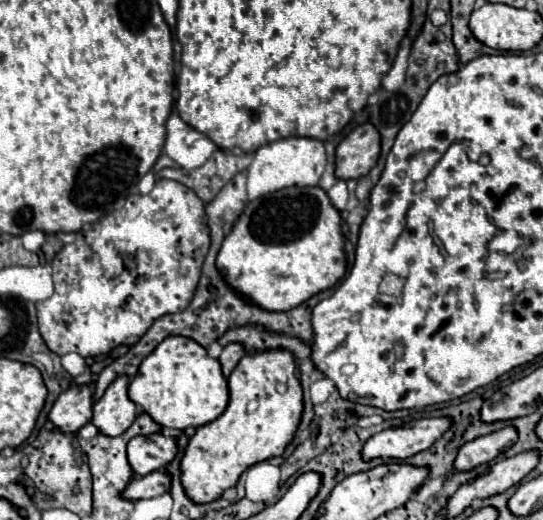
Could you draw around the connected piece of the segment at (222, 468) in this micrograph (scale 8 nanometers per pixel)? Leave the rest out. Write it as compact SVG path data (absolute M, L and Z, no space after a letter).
M263 351L255 355L245 355L239 365L229 375L229 405L227 409L211 423L197 427L195 435L189 439L185 453L181 457L181 485L185 487L185 495L193 499L193 503L211 503L223 495L225 489L235 487L241 473L249 467L269 461L273 457L283 455L285 447L291 443L297 425L303 413L303 391L301 383L295 377L295 359L289 351Z

